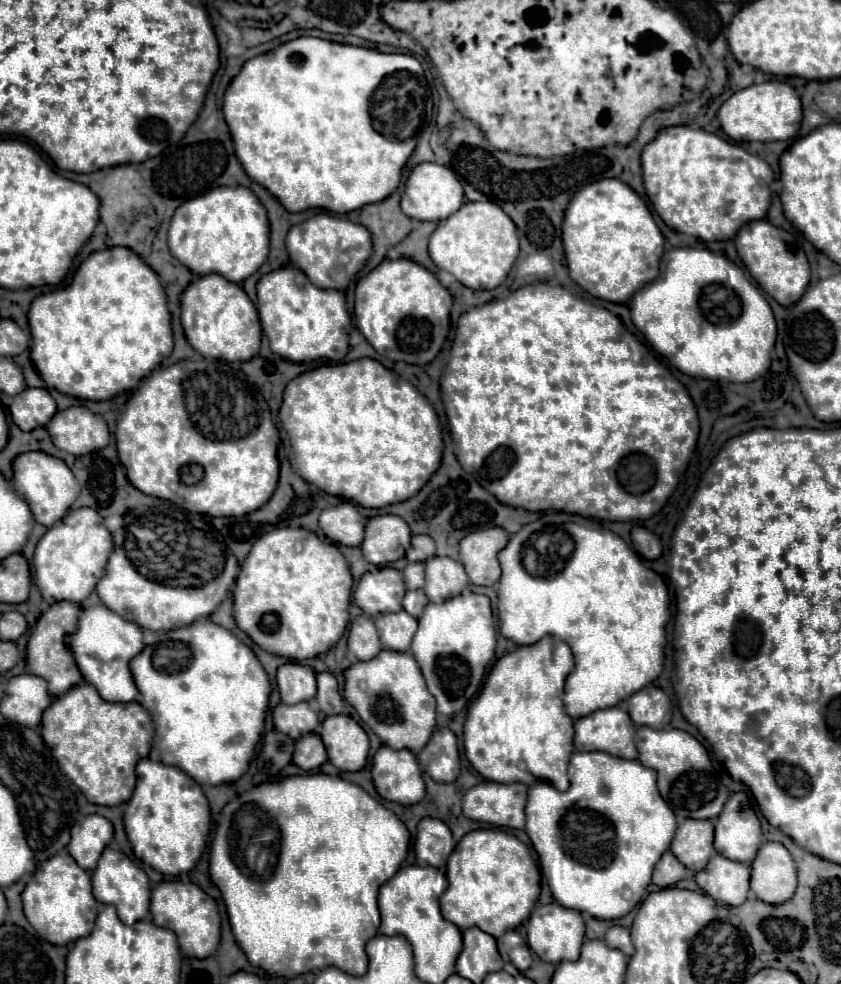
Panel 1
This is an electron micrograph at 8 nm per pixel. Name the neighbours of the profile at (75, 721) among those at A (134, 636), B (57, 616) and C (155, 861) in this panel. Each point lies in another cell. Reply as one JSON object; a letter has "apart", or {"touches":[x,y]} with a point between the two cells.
{"A":{"touches":[103,698]},"B":{"touches":[68,689]},"C":{"touches":[135,779]}}

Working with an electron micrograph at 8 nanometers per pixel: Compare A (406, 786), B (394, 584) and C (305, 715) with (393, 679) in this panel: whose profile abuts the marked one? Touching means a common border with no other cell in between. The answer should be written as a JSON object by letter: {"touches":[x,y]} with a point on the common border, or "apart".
{"A":{"touches":[399,749]},"B":"apart","C":"apart"}

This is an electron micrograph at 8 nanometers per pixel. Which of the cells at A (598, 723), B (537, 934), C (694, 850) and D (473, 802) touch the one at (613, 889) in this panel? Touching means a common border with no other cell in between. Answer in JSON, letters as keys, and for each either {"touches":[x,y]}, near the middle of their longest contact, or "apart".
{"A":{"touches":[606,752]},"B":{"touches":[569,908]},"C":{"touches":[674,835]},"D":{"touches":[524,808]}}

